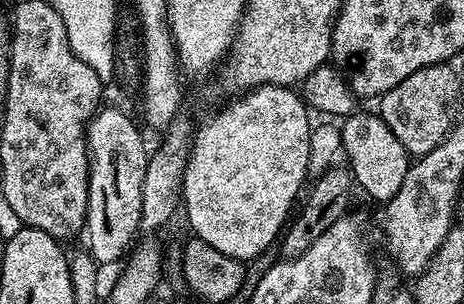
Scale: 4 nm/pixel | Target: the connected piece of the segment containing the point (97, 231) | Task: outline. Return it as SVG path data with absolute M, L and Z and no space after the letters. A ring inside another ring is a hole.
M99 109L90 119L86 128L86 149L90 151L90 183L88 184L88 208L84 227L85 245L95 262L114 262L122 253L131 249L134 234L139 233L140 188L144 184L148 149L142 143L142 134L134 127L134 122L122 110Z

